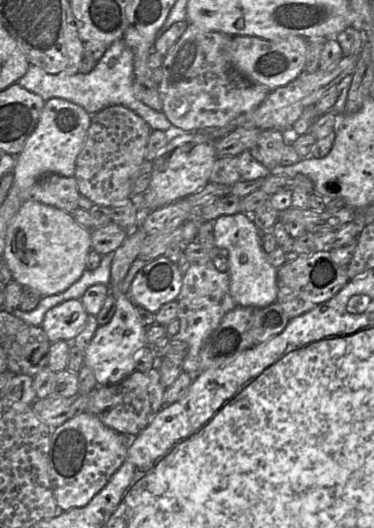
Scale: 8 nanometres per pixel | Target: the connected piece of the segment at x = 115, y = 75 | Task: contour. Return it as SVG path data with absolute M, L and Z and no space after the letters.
M122 40L112 43L99 60L95 68L87 73L49 74L43 69L29 65L25 75L18 80L18 85L39 95L45 102L51 98L62 98L83 107L91 115L109 106L121 105L135 112L151 130L161 130L168 134L175 133L175 128L162 111L156 111L139 101L133 93L134 53Z

